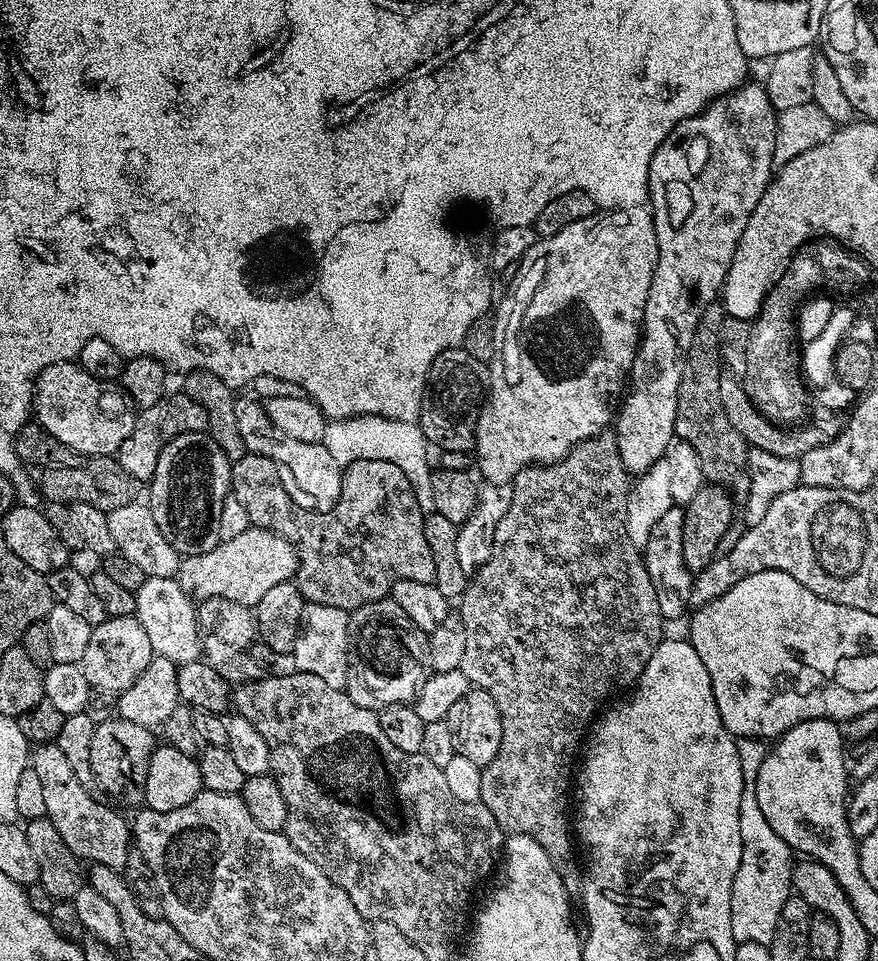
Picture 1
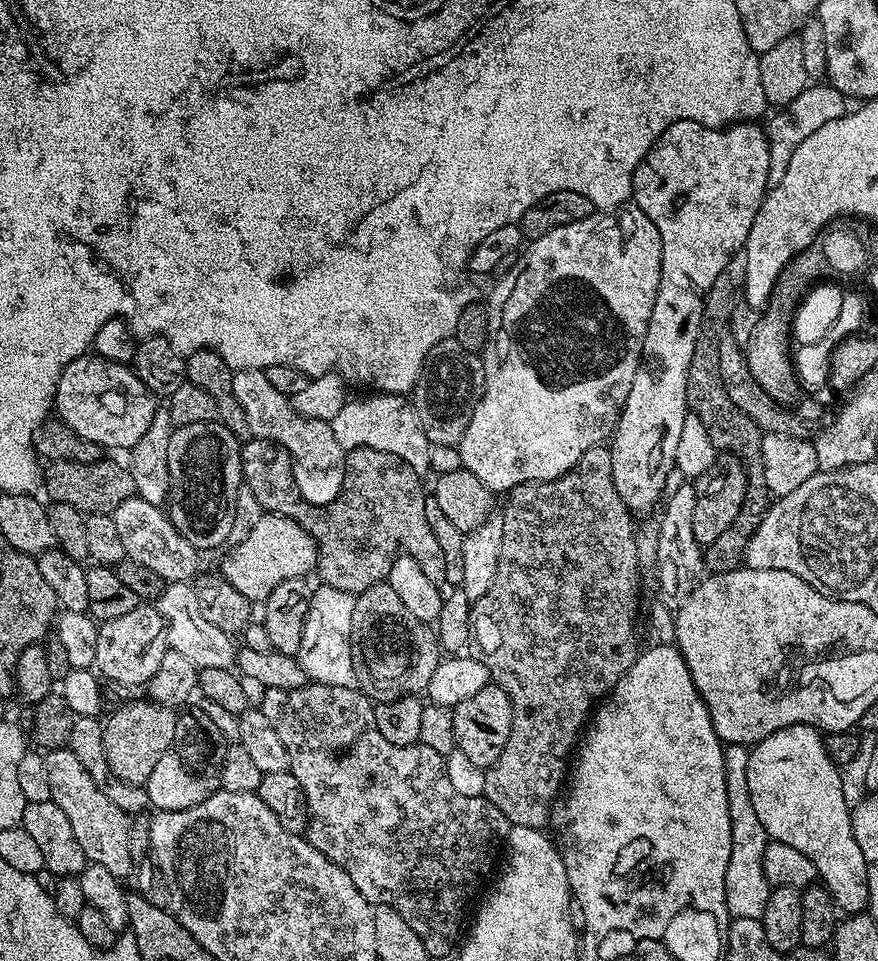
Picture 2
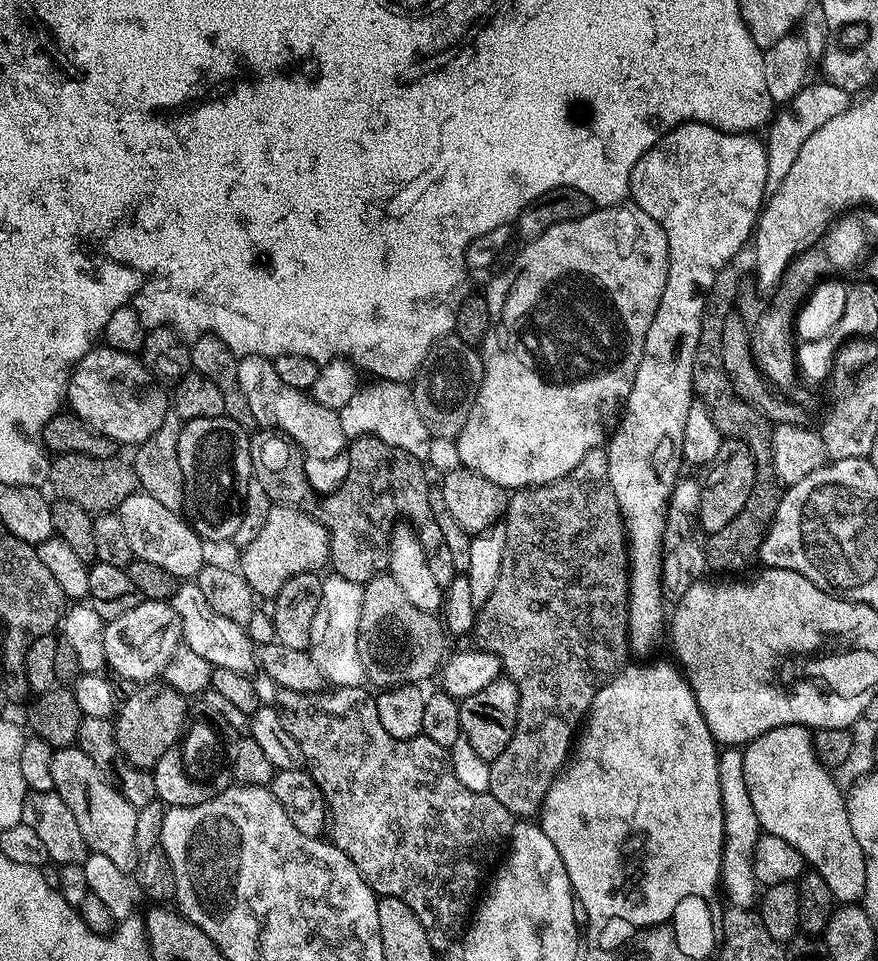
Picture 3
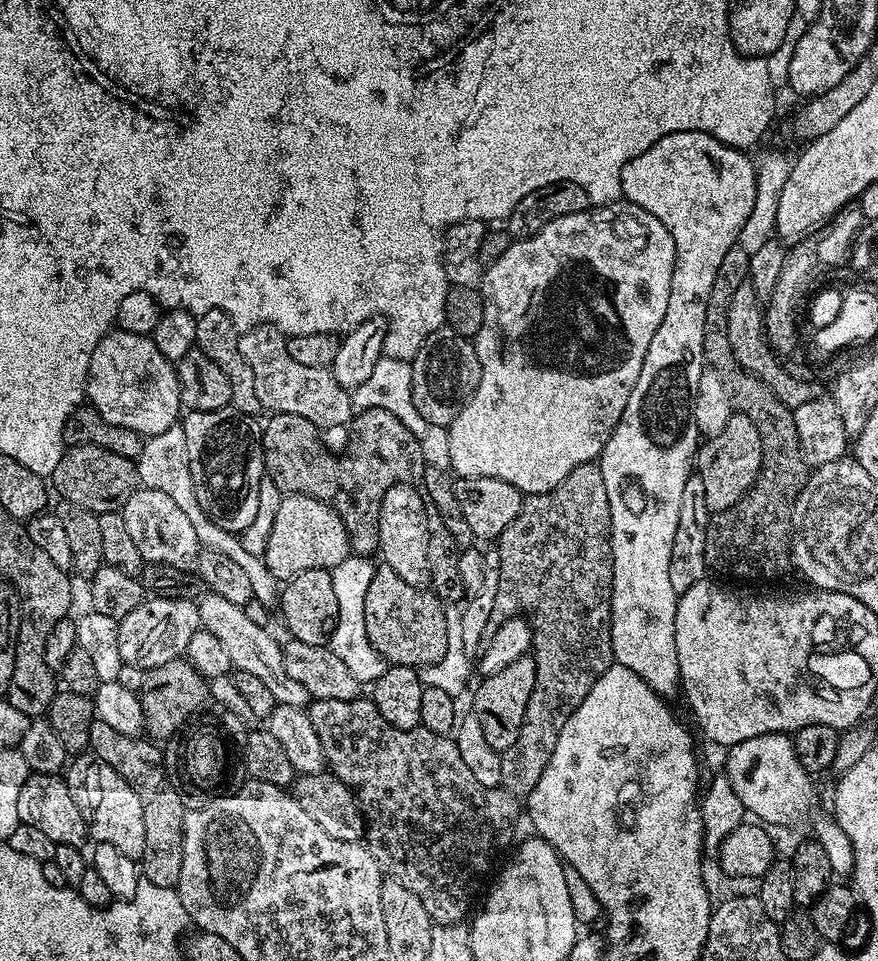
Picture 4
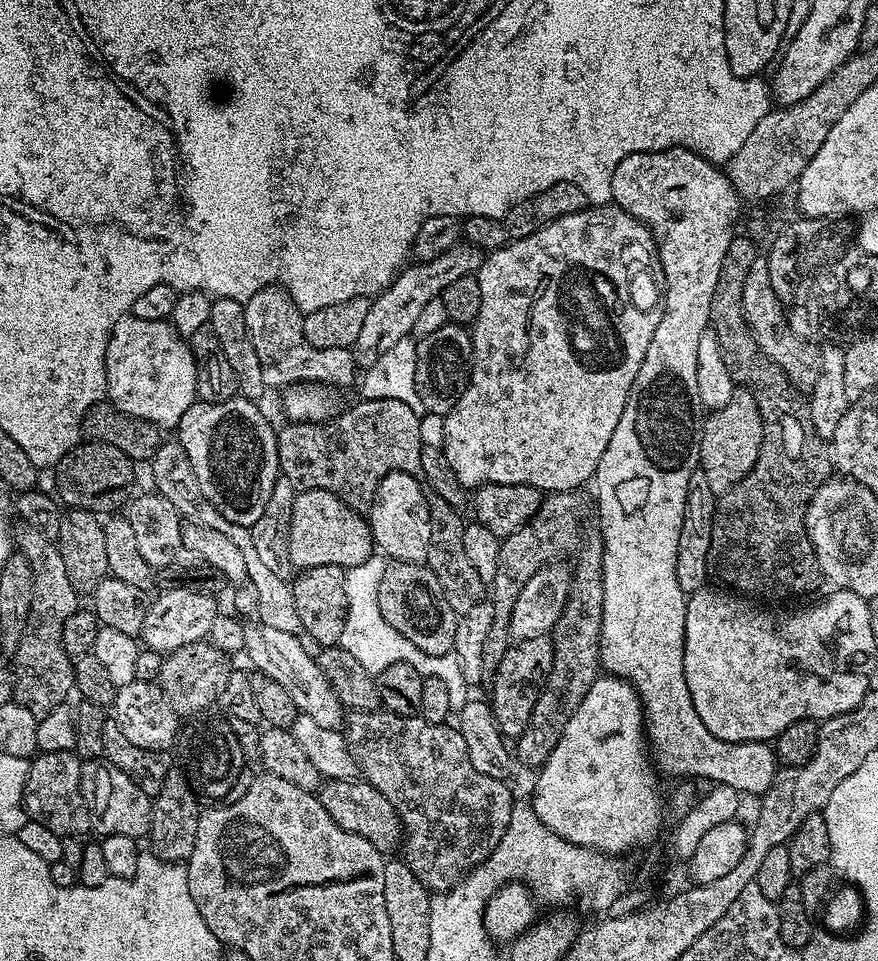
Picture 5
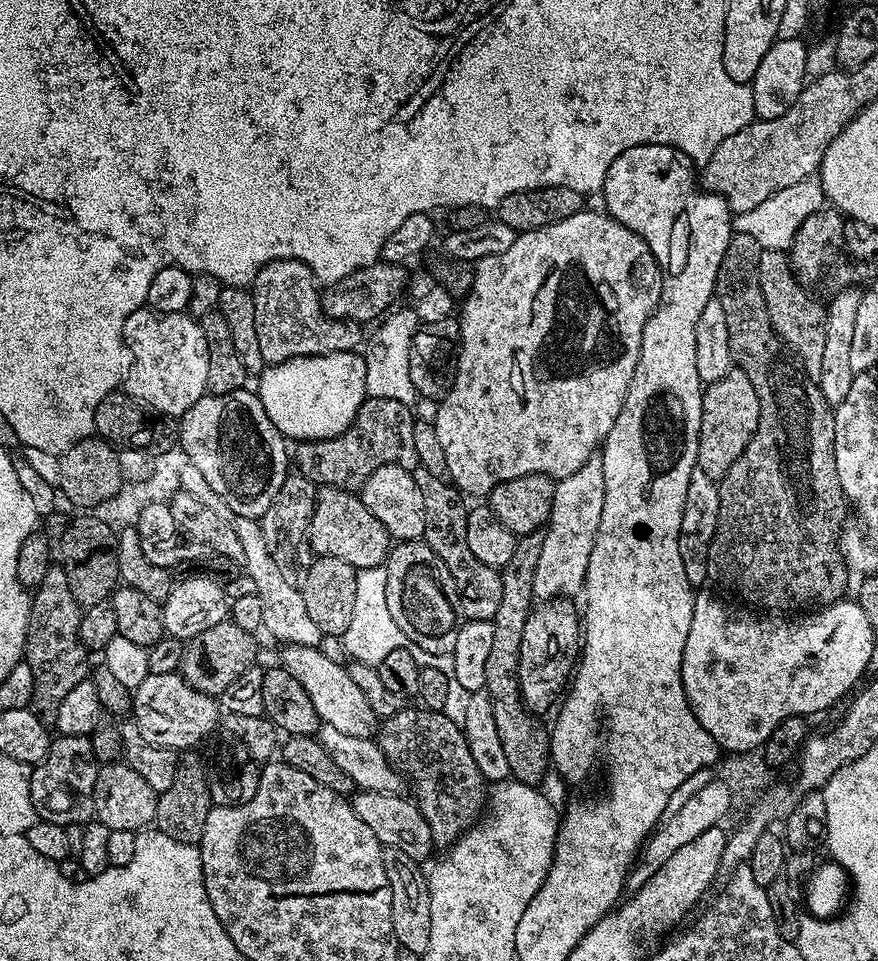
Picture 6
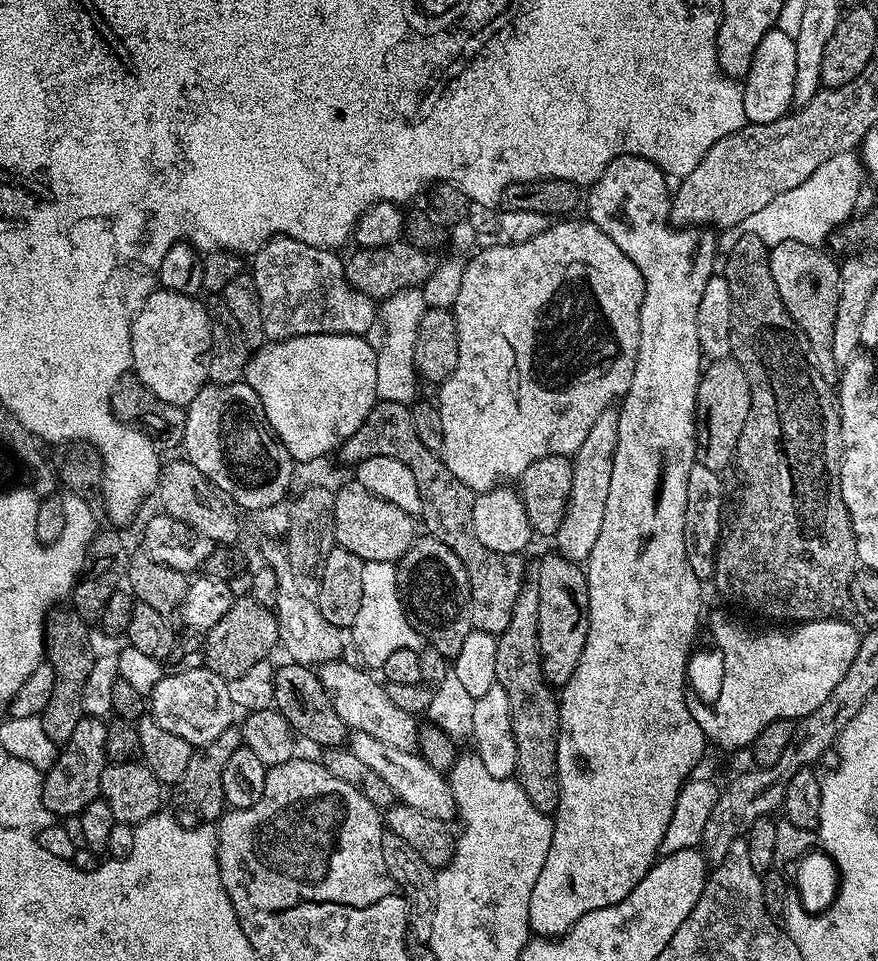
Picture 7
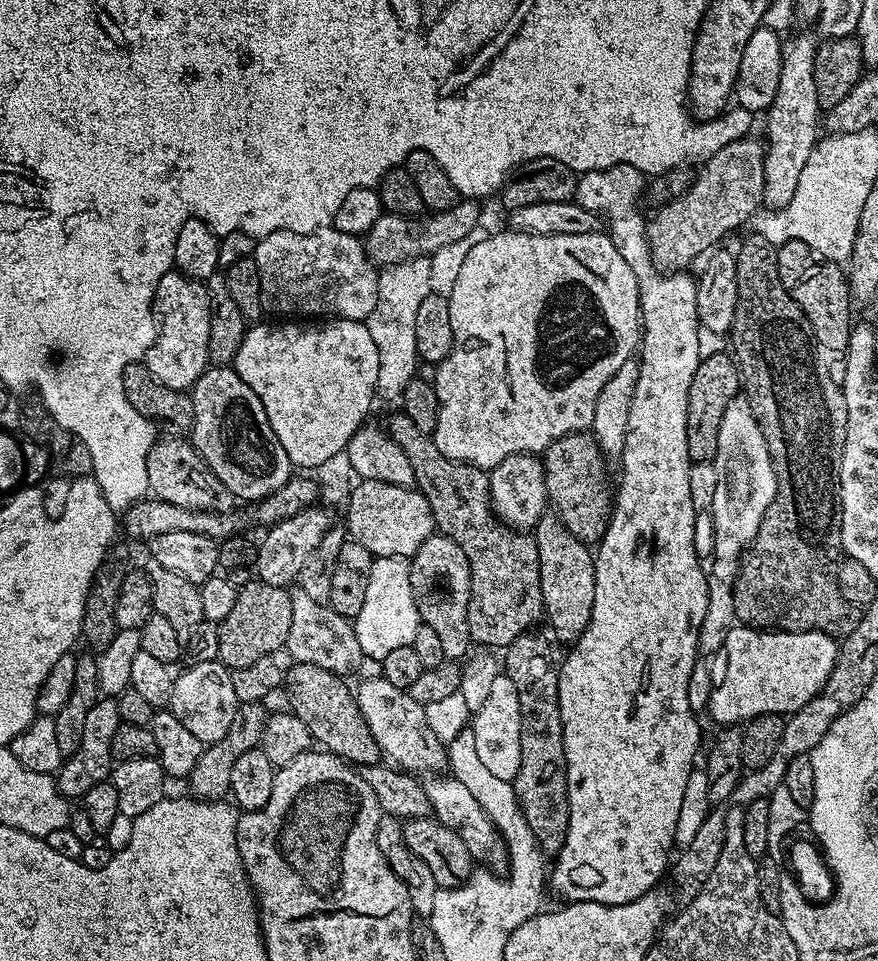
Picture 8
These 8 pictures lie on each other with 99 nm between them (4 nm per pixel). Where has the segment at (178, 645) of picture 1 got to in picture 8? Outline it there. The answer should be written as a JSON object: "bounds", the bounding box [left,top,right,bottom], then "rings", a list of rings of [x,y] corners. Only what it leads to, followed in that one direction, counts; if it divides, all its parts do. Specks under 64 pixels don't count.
{"bounds":[355,678,447,774],"rings":[[[383,678],[364,680],[360,684],[360,692],[355,693],[356,705],[360,708],[362,718],[366,718],[366,726],[370,726],[370,734],[378,742],[381,753],[388,756],[393,765],[411,774],[440,774],[447,769],[446,744],[436,737],[435,727],[430,723],[425,705],[414,702],[410,694],[398,686],[390,686]]]}

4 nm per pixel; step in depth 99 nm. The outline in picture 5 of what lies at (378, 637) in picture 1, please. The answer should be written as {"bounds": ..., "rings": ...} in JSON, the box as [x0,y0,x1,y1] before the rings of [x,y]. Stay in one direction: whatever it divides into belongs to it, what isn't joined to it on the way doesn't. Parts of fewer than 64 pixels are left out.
{"bounds":[378,559,458,656],"rings":[[[389,559],[382,570],[382,582],[378,582],[378,610],[382,610],[382,618],[402,634],[402,638],[410,638],[418,650],[422,650],[431,656],[447,656],[454,646],[454,630],[458,614],[450,610],[450,602],[446,602],[446,594],[442,594],[442,582],[437,575],[421,562],[402,562]]]}

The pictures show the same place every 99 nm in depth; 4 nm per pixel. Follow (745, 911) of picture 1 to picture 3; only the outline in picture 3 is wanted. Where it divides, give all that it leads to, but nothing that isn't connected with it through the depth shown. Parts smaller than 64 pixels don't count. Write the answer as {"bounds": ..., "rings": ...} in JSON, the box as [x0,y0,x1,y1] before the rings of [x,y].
{"bounds":[718,746,762,908],"rings":[[[728,746],[720,752],[718,778],[724,815],[724,853],[720,863],[720,879],[723,891],[728,891],[727,903],[737,908],[746,908],[753,903],[752,854],[756,849],[756,843],[760,841],[762,829],[758,822],[758,814],[754,814],[754,806],[750,802],[750,790],[746,790],[744,754],[739,747]]]}

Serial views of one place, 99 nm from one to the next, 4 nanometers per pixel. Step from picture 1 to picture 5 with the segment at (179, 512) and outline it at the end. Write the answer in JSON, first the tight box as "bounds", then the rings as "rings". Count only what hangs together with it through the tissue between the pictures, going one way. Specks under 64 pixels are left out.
{"bounds":[178,398,282,528],"rings":[[[233,398],[226,402],[197,402],[182,414],[178,425],[178,439],[194,466],[198,486],[208,503],[238,526],[251,528],[266,502],[274,482],[282,475],[278,462],[277,429],[264,417],[261,405],[254,400]]]}

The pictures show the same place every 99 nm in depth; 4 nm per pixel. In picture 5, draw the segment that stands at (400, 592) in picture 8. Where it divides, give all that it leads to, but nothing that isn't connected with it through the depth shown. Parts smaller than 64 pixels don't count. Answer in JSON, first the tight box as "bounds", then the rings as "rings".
{"bounds":[339,554,470,705],"rings":[[[373,554],[370,558],[366,558],[366,562],[345,571],[348,613],[346,626],[342,626],[339,647],[350,650],[351,656],[373,674],[386,670],[386,666],[394,662],[410,662],[410,666],[414,666],[414,670],[418,670],[420,676],[442,678],[456,704],[460,705],[460,700],[466,703],[470,699],[470,685],[462,678],[462,670],[458,670],[458,658],[451,654],[431,656],[418,650],[418,646],[414,646],[410,638],[402,638],[402,634],[398,634],[398,630],[394,630],[394,626],[390,626],[390,622],[382,618],[382,610],[378,610],[378,582],[382,582],[385,563],[383,555]]]}

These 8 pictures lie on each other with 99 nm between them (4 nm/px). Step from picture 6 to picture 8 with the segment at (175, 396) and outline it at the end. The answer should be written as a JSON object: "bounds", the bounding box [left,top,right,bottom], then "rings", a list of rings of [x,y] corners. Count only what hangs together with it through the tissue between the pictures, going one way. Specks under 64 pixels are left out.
{"bounds":[146,271,210,389],"rings":[[[178,271],[167,272],[158,282],[152,299],[156,337],[146,353],[146,366],[162,386],[191,389],[209,367],[210,302],[208,289],[199,280],[191,280]]]}

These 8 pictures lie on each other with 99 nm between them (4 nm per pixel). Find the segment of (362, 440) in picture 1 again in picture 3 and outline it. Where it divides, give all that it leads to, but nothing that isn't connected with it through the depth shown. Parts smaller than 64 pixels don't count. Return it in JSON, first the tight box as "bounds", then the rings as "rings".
{"bounds":[339,380,434,461],"rings":[[[376,380],[368,383],[356,391],[354,398],[350,398],[344,408],[339,409],[345,437],[376,436],[390,446],[406,450],[420,461],[427,461],[434,452],[434,437],[426,422],[422,422],[418,406],[414,406],[411,387],[402,380]]]}

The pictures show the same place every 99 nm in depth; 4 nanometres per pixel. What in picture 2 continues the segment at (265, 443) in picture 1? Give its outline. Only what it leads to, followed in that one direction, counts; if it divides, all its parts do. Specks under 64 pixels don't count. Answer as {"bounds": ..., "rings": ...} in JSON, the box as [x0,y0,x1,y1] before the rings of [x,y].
{"bounds":[232,368,346,505],"rings":[[[241,368],[233,371],[232,385],[234,398],[238,398],[238,406],[242,406],[242,414],[246,414],[246,426],[250,426],[253,437],[258,440],[273,440],[287,450],[293,462],[293,478],[301,497],[306,502],[326,505],[338,498],[343,484],[343,462],[346,450],[338,446],[338,438],[334,438],[334,430],[327,420],[305,420],[292,409],[289,397],[279,393],[270,384],[266,374],[259,368]]]}

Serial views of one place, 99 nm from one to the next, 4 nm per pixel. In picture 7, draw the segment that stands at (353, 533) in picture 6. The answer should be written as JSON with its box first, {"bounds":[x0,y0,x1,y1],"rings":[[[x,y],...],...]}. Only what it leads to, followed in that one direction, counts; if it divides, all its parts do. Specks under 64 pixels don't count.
{"bounds":[332,482,418,562],"rings":[[[355,482],[341,483],[335,489],[335,494],[332,507],[332,529],[336,535],[336,544],[350,550],[350,554],[358,554],[358,558],[374,562],[387,560],[399,562],[413,540],[417,539],[416,526],[418,530],[418,524],[413,513],[398,510],[394,502],[386,502],[370,494],[370,490],[366,490]]]}

